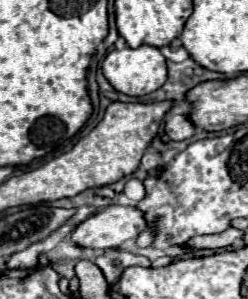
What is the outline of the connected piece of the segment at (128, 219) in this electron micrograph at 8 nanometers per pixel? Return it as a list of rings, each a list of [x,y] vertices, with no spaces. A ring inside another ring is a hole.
[[[106,206],[80,222],[72,230],[72,242],[80,248],[118,248],[124,240],[134,240],[146,230],[146,220],[134,206]]]

